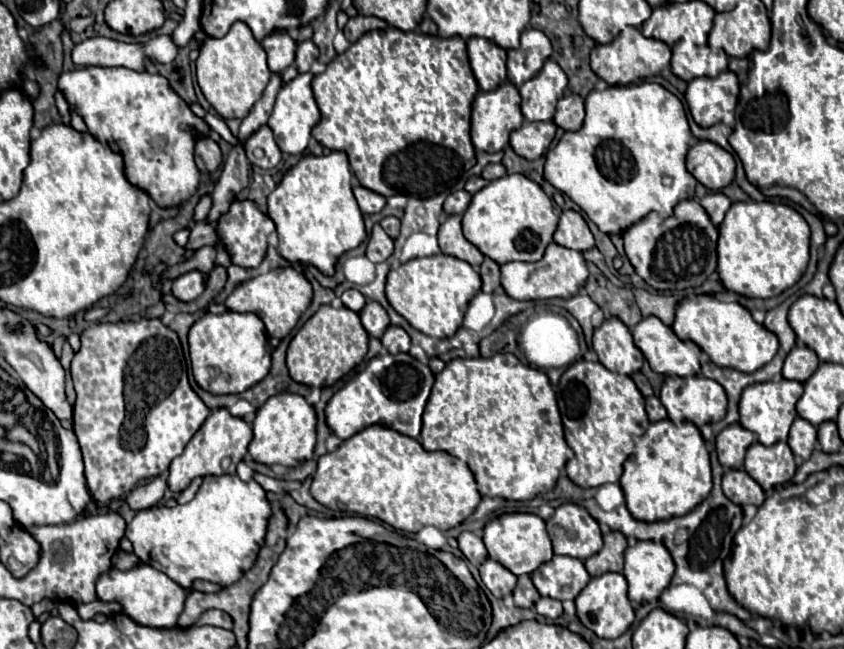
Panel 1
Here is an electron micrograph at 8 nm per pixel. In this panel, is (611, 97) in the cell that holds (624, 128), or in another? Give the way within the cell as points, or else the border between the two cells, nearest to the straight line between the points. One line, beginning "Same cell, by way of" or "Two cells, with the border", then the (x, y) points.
Same cell, by way of (618, 113)

